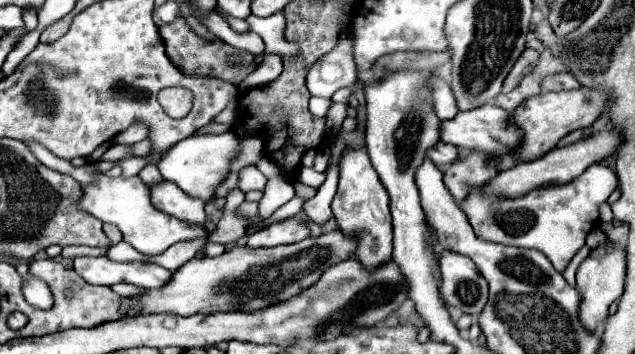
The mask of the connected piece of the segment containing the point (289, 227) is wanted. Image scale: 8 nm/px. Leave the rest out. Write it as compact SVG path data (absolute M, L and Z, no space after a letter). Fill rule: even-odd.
M288 218L282 222L274 222L266 226L264 230L258 230L254 234L248 234L248 246L280 246L280 244L294 244L310 236L310 230L306 224L298 218Z

